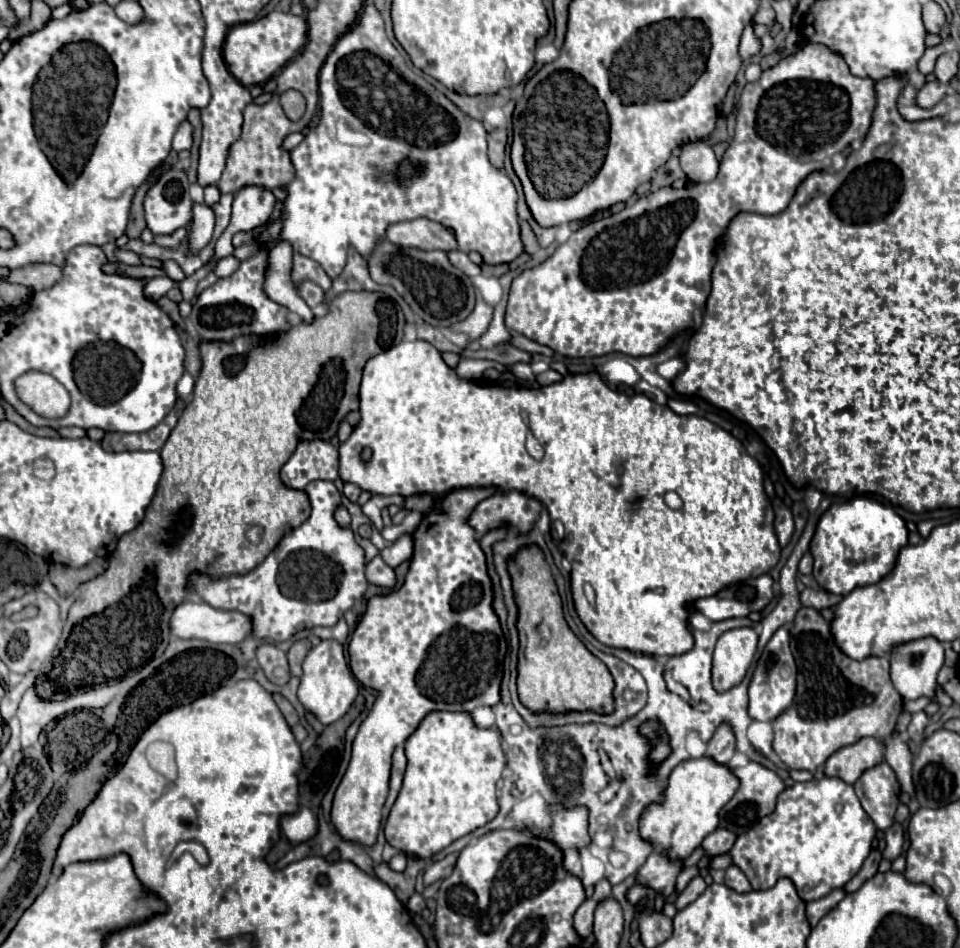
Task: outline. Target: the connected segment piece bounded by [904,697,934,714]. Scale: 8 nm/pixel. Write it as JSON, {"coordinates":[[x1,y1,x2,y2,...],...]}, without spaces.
{"coordinates":[[921,697,916,700,906,701,904,703,904,710,911,714,915,712,919,712,919,711,924,710,925,707,933,701,934,701,933,699,930,699,927,697]]}

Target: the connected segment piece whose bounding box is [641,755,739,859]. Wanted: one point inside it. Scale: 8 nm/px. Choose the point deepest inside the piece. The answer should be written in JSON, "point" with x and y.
{"point":[698,788]}

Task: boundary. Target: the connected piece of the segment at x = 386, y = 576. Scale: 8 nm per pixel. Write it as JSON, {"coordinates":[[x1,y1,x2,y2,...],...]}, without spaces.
{"coordinates":[[377,555,373,561,367,563,367,569,365,569,365,575,367,575,367,581,373,583,373,585,379,585,379,587,393,587,395,585,395,571,387,567,387,563,381,559,381,555]]}

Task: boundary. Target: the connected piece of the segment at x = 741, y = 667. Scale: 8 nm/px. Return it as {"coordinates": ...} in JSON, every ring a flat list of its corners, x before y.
{"coordinates":[[749,627,723,633,713,653,713,689,719,693,739,685,753,661,757,649,757,633]]}

